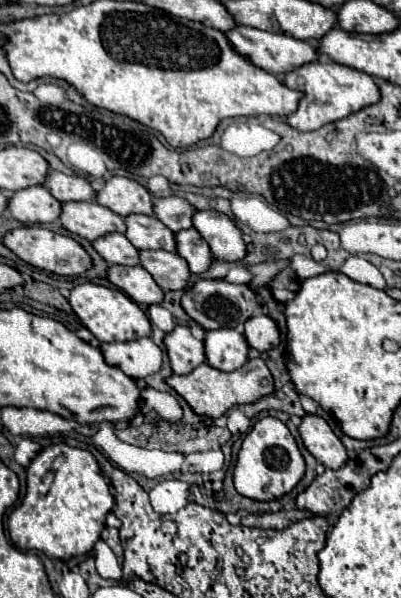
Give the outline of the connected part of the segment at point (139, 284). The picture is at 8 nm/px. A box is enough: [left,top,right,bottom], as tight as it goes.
[107,265,163,305]

